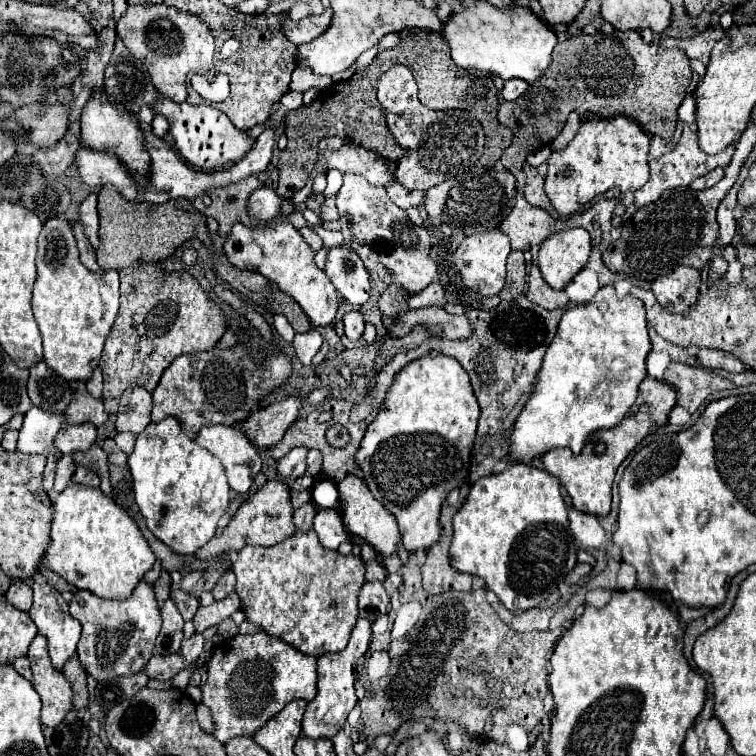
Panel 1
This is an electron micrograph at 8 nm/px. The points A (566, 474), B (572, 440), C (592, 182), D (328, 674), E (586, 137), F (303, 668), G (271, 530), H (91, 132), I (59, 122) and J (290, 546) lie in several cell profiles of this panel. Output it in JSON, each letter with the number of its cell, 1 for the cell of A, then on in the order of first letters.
{"A":1,"B":2,"C":3,"D":4,"E":3,"F":5,"G":6,"H":7,"I":8,"J":9}

